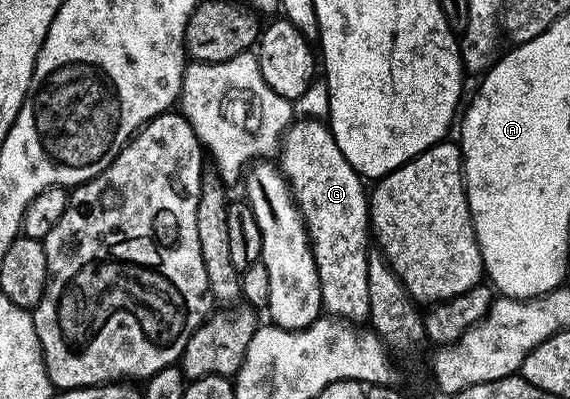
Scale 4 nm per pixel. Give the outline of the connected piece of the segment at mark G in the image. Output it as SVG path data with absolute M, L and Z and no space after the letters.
M294 120L279 146L279 168L293 190L293 200L305 221L309 232L309 246L313 248L315 267L321 284L321 304L326 314L342 318L350 323L361 323L368 318L367 263L371 252L371 226L369 224L369 197L367 185L361 174L354 171L351 163L339 151L333 132L328 124L321 121Z

